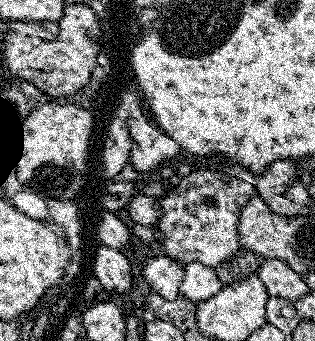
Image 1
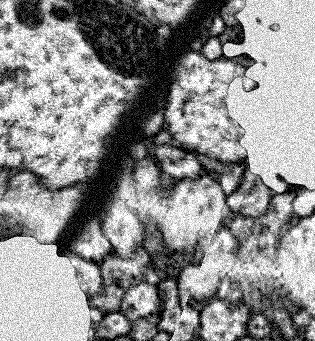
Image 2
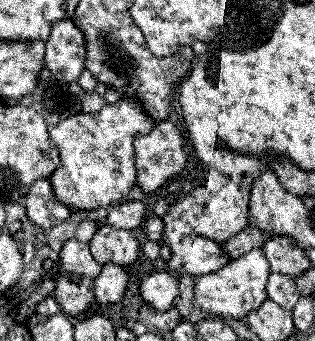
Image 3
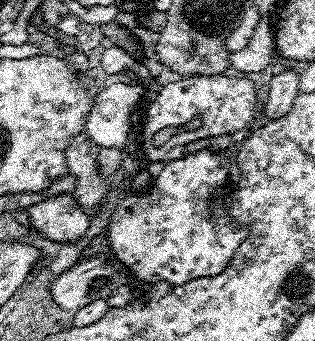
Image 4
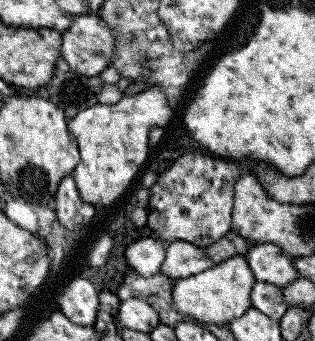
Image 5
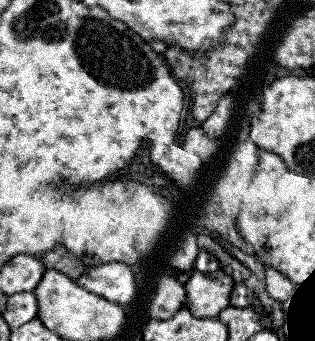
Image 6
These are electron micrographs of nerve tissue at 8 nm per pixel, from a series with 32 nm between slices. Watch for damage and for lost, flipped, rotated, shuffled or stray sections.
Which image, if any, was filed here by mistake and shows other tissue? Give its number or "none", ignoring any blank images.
4

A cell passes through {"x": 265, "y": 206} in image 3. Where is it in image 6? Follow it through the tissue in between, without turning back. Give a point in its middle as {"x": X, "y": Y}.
{"x": 33, "y": 230}

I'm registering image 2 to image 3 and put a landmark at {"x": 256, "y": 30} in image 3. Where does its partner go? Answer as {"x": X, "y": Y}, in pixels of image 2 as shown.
{"x": 114, "y": 53}

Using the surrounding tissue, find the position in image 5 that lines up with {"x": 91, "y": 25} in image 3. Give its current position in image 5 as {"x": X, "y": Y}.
{"x": 119, "y": 26}

